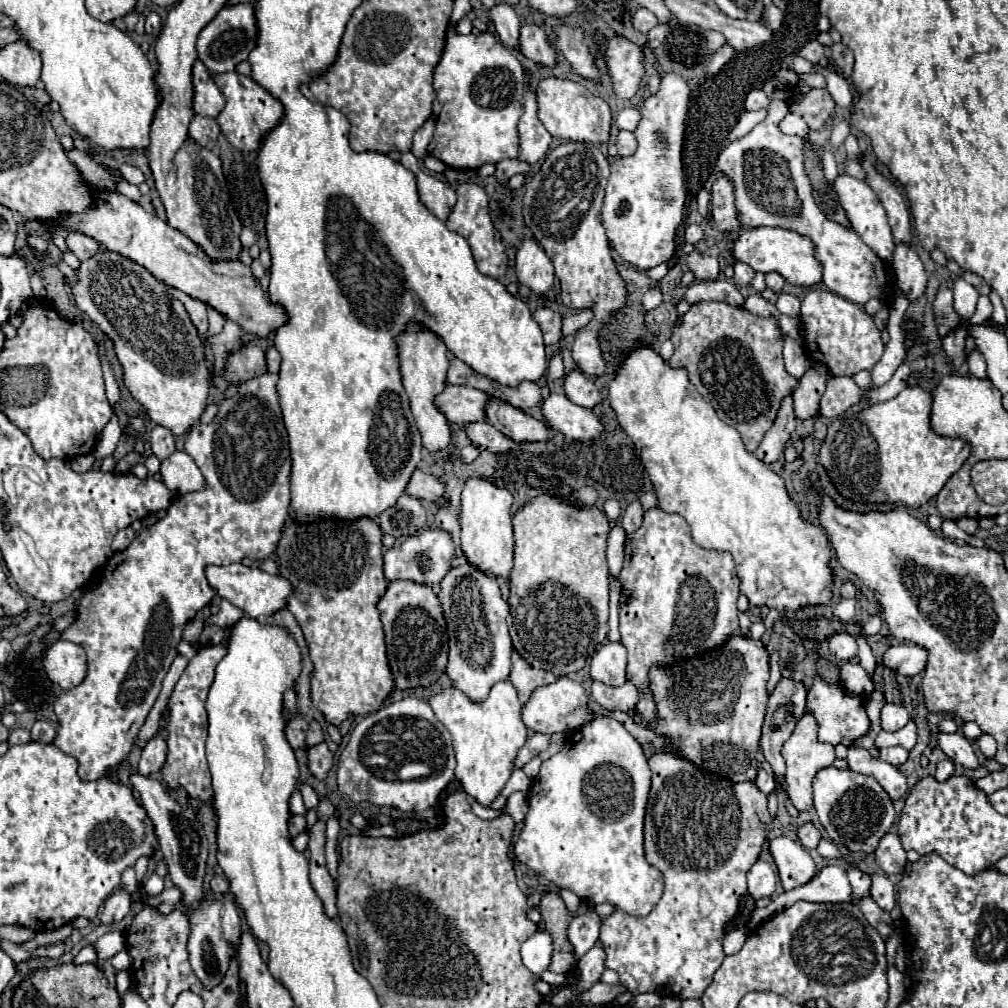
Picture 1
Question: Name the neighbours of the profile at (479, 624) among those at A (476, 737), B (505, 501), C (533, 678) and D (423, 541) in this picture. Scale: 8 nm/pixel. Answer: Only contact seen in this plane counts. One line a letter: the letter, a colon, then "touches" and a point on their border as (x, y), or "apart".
A: touches (470, 698)
B: touches (481, 570)
C: touches (511, 663)
D: touches (443, 577)

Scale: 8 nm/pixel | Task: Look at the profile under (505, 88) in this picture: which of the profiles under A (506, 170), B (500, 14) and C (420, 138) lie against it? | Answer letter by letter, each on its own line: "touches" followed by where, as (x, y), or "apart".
A: touches (507, 158)
B: touches (502, 42)
C: touches (432, 136)

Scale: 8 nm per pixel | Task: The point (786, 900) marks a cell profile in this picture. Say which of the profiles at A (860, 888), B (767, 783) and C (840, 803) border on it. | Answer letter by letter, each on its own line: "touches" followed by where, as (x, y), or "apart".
A: touches (851, 890)
B: apart
C: apart

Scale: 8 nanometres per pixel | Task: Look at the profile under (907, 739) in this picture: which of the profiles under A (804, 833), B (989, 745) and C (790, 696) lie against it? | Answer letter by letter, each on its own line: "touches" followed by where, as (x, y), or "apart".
A: apart
B: apart
C: apart

